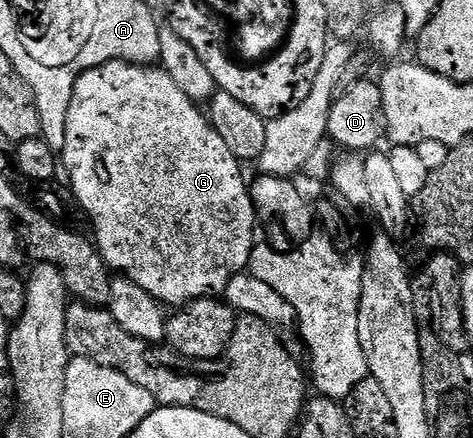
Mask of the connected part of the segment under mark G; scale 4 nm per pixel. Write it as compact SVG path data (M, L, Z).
M109 60L105 64L85 72L75 82L73 97L69 103L69 113L65 116L65 147L60 149L59 156L63 161L63 168L69 171L68 187L73 189L73 197L81 205L81 211L93 223L92 235L95 237L98 252L101 253L106 264L114 273L128 277L147 294L151 295L162 305L184 306L191 300L203 300L216 297L224 293L227 282L233 276L246 271L249 259L255 247L253 231L258 231L257 212L253 209L253 198L250 185L245 184L245 176L241 173L242 161L227 150L223 138L219 138L217 131L209 123L208 115L201 112L198 105L160 67L127 64L124 60Z

